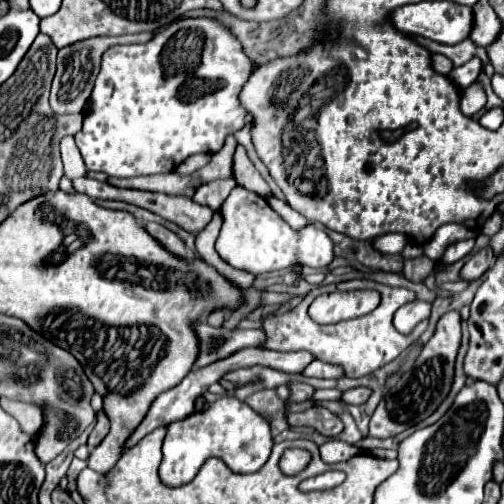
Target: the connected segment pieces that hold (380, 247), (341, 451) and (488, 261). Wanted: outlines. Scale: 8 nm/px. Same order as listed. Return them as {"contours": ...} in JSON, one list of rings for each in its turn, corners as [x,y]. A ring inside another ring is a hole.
{"contours":[[[[389,232],[389,234],[381,234],[373,240],[373,248],[381,254],[401,254],[403,248],[407,244],[405,234],[397,234],[397,232]]],[[[329,440],[325,442],[323,446],[319,446],[321,450],[321,458],[325,462],[343,462],[343,460],[349,460],[351,456],[359,454],[359,448],[353,446],[353,444],[347,444],[347,442],[341,442],[341,440]]],[[[483,248],[483,250],[475,252],[475,254],[465,262],[465,266],[463,266],[463,270],[461,270],[461,276],[463,276],[465,280],[477,280],[477,278],[481,278],[493,264],[495,264],[495,256],[493,256],[491,248]]]]}

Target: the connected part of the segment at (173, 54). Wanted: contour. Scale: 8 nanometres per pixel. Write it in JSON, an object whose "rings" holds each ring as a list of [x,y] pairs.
{"rings":[[[179,18],[175,22],[171,22],[165,30],[161,30],[145,44],[127,44],[127,46],[113,46],[103,54],[103,62],[101,62],[101,72],[95,80],[95,88],[91,94],[93,100],[93,108],[91,112],[85,116],[83,120],[83,128],[75,134],[75,144],[83,156],[83,162],[89,170],[97,170],[97,172],[105,172],[109,176],[117,176],[117,178],[131,178],[131,176],[149,176],[149,174],[161,174],[161,172],[171,172],[173,168],[177,168],[185,158],[189,158],[191,154],[213,154],[221,148],[221,144],[225,142],[225,136],[229,132],[237,132],[237,128],[241,128],[241,124],[245,124],[245,116],[247,110],[241,106],[239,102],[239,92],[245,86],[245,82],[249,80],[251,72],[257,68],[255,62],[249,60],[249,56],[243,52],[241,42],[235,38],[235,34],[231,34],[229,28],[225,28],[219,20],[215,18]]]}

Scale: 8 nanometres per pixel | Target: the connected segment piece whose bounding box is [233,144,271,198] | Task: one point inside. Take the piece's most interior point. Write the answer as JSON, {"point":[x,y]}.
{"point":[244,172]}

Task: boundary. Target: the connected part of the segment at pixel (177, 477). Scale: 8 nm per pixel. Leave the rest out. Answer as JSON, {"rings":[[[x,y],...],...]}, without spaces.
{"rings":[[[221,396],[209,406],[209,410],[193,412],[185,420],[167,426],[159,476],[167,486],[183,486],[195,478],[201,464],[211,456],[221,458],[233,472],[251,474],[263,468],[271,448],[273,438],[267,420],[253,412],[245,402],[233,396]]]}

